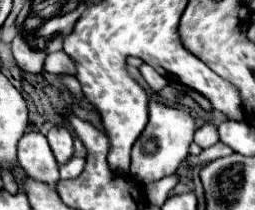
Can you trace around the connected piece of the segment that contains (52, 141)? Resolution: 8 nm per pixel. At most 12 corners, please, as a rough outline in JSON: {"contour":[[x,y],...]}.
{"contour":[[53,125],[47,139],[59,165],[73,157],[73,135]]}

